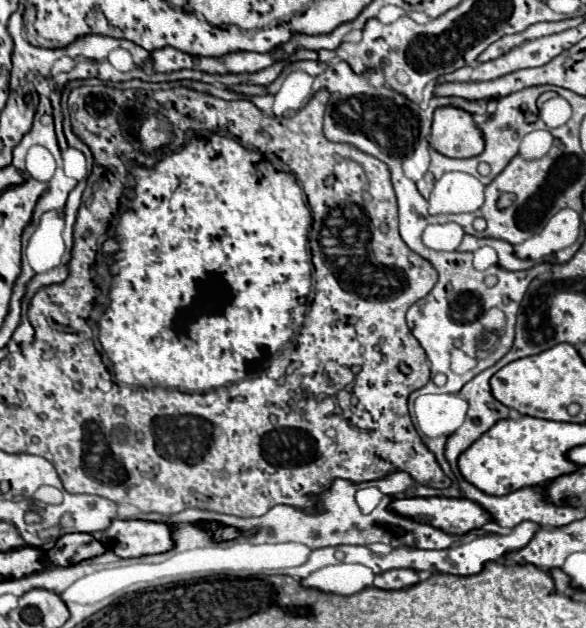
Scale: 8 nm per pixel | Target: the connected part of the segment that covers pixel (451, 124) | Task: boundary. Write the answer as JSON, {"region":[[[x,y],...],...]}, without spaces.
{"region":[[[442,107],[434,111],[430,145],[446,157],[464,159],[480,155],[484,139],[470,113],[454,107]]]}

